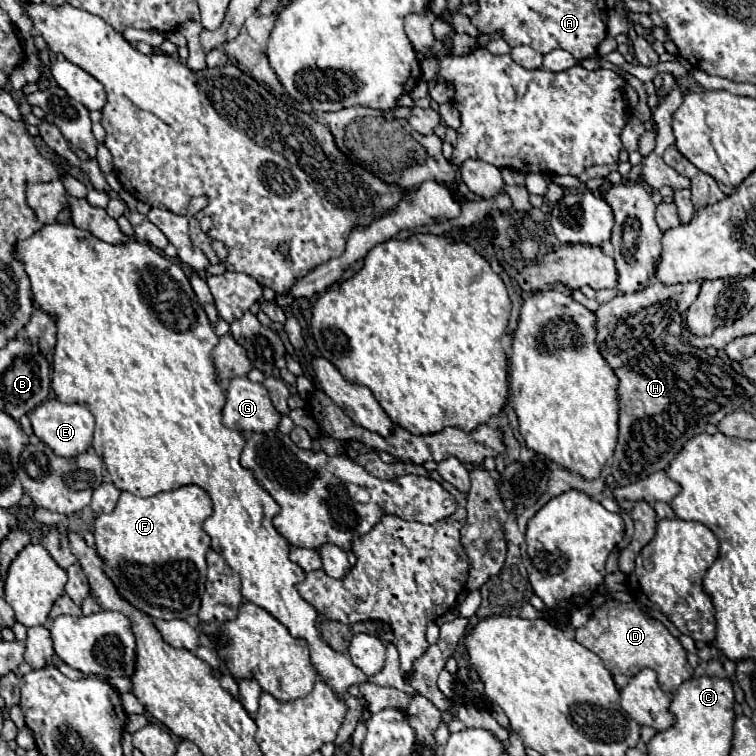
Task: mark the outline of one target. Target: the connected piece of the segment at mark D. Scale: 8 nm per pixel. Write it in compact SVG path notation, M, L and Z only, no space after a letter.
M606 601L602 607L594 609L586 625L576 629L574 639L594 651L612 675L634 677L640 669L650 667L656 671L664 693L670 695L674 695L676 689L694 675L694 669L686 657L686 649L680 645L680 641L660 621L646 617L636 601Z

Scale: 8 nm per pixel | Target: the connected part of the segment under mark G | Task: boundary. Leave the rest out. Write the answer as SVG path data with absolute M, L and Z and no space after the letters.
M234 377L230 379L230 385L226 389L226 405L222 409L222 423L240 433L268 433L274 431L280 423L282 415L276 413L276 409L270 403L268 391L262 383L254 383L248 377Z

